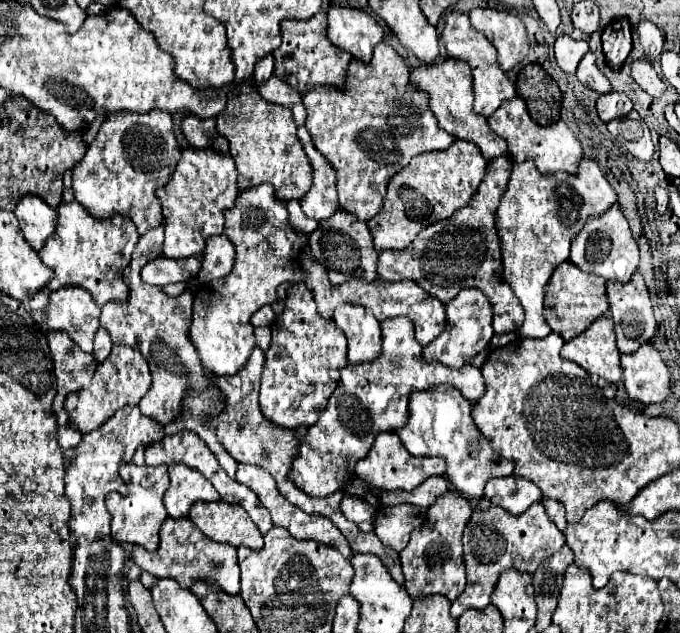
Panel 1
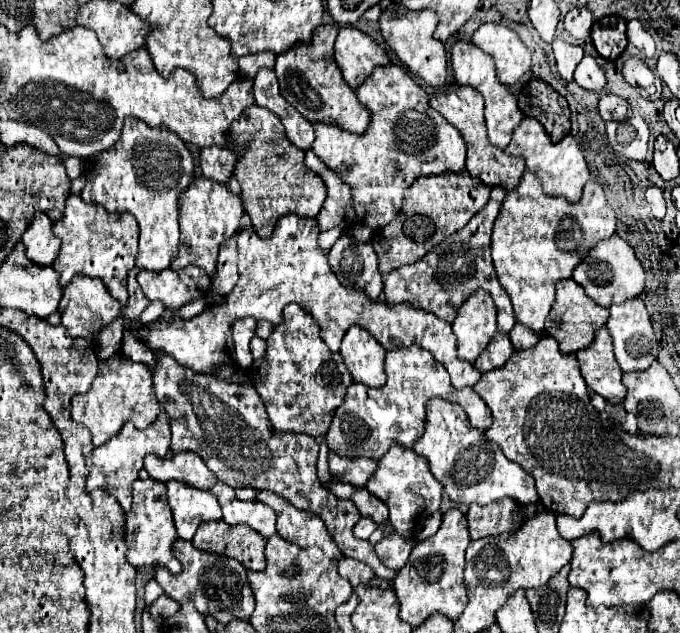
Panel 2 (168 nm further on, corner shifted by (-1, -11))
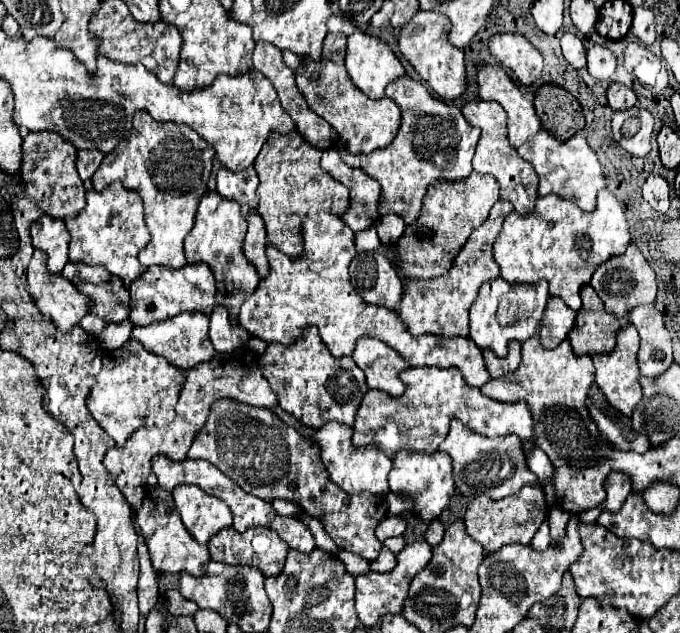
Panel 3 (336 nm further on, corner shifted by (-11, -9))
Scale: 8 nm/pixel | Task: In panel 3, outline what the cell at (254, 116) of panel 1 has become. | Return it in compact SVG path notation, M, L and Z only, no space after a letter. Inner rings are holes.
M295 132L271 134L255 160L259 176L259 214L267 228L267 240L289 258L299 258L299 254L303 254L303 218L311 212L331 212L341 216L349 206L349 190L323 172L319 160L319 148L313 148Z

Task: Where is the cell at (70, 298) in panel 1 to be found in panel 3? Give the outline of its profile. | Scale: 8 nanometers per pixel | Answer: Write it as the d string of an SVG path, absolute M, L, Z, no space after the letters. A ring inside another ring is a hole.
M67 262L61 274L63 278L69 278L81 294L93 300L91 314L97 314L107 322L123 322L129 316L129 290L119 278L107 274L103 266Z

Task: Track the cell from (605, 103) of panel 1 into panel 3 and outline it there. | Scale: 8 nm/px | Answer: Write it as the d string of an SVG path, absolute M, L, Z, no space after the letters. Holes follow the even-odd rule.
M611 84L607 88L607 98L613 110L627 110L627 108L633 108L637 102L635 92L623 84Z

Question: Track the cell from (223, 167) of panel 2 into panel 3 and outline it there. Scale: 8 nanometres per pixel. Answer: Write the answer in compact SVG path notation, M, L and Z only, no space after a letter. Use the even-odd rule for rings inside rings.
M253 168L243 172L219 170L217 174L217 192L227 200L239 202L243 214L257 210L257 184L259 180Z

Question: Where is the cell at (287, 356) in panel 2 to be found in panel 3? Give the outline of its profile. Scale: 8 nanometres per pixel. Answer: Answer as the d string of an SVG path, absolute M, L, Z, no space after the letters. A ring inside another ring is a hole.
M307 328L303 340L289 348L283 344L269 344L259 358L259 368L263 378L279 396L279 402L283 402L285 410L295 410L293 416L311 428L319 428L329 420L353 426L359 404L369 390L365 384L365 374L353 358L331 356L327 346L321 342L317 328Z

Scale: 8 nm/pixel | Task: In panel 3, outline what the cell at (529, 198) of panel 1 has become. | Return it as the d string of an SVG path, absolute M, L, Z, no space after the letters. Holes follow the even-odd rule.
M609 190L599 192L595 212L583 212L573 202L551 194L537 200L535 212L525 216L511 212L505 218L503 230L493 244L493 256L507 282L529 284L545 278L551 296L559 296L569 308L579 310L581 286L589 284L593 272L603 262L623 254L629 242L623 204Z

